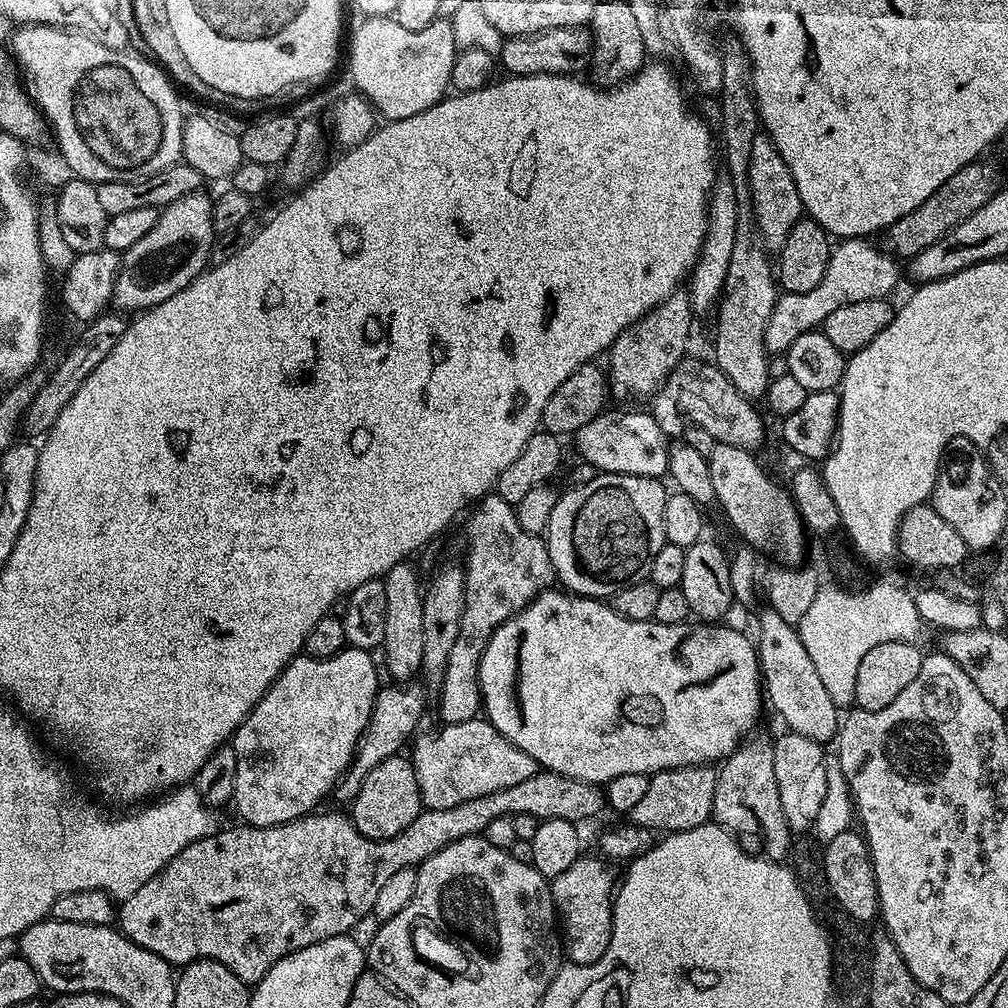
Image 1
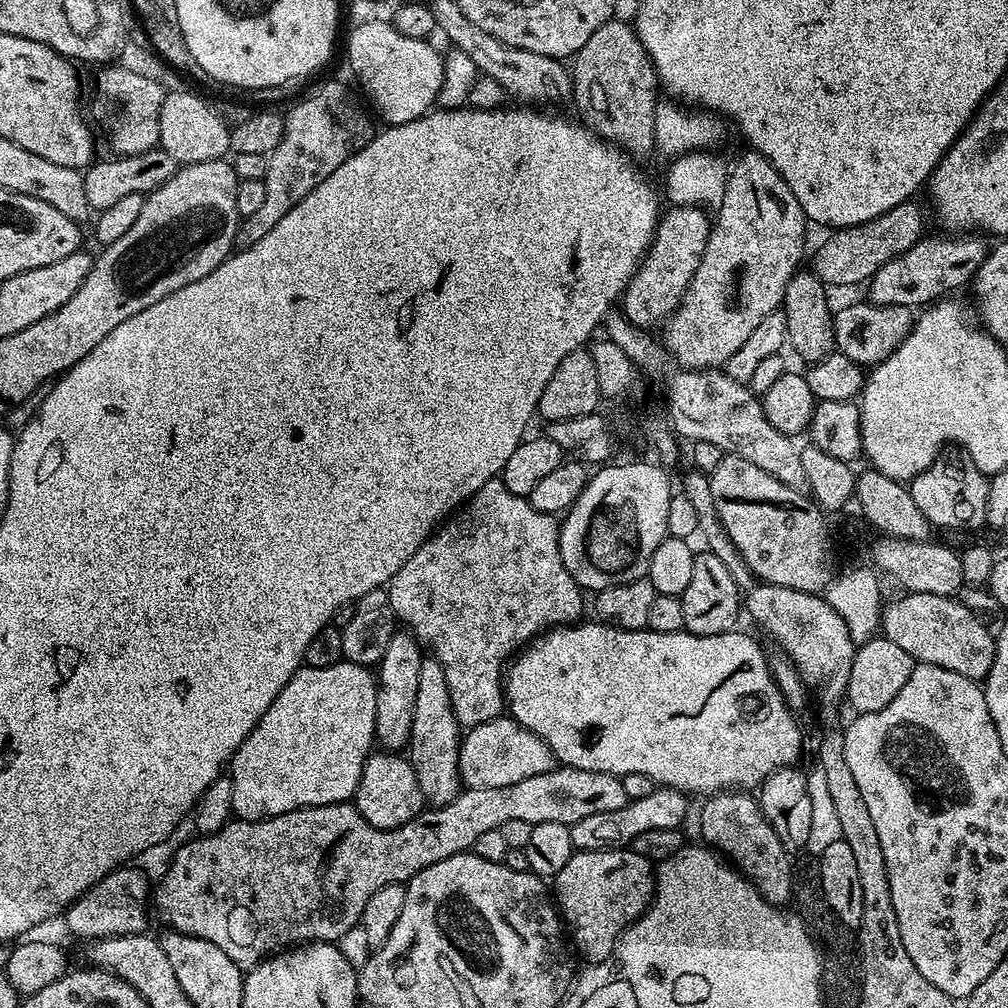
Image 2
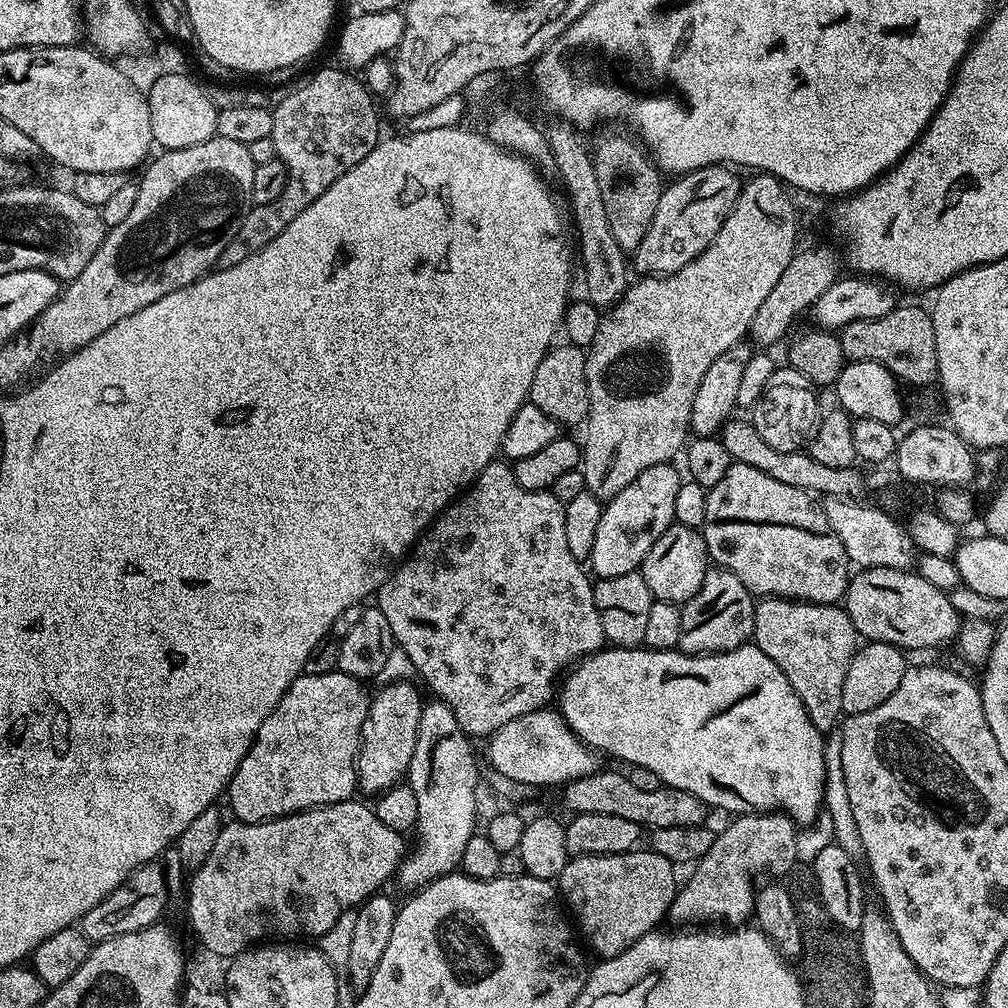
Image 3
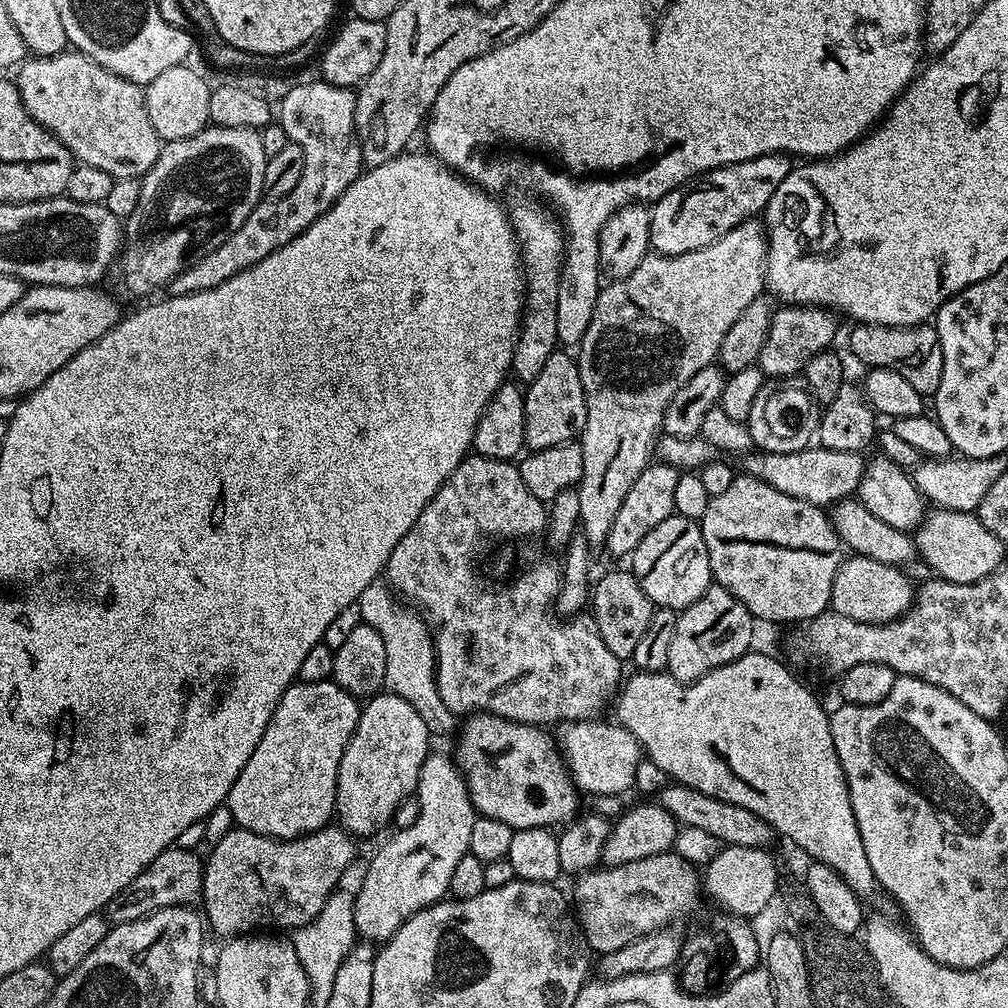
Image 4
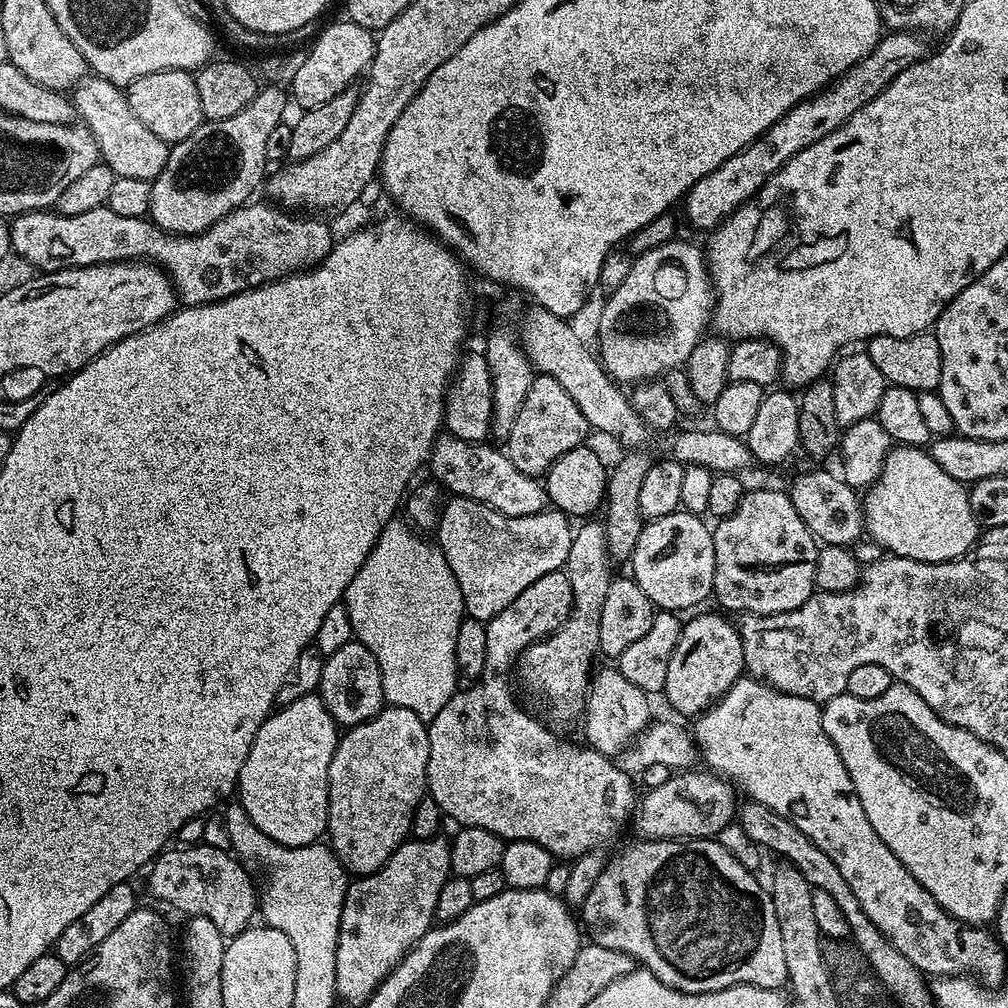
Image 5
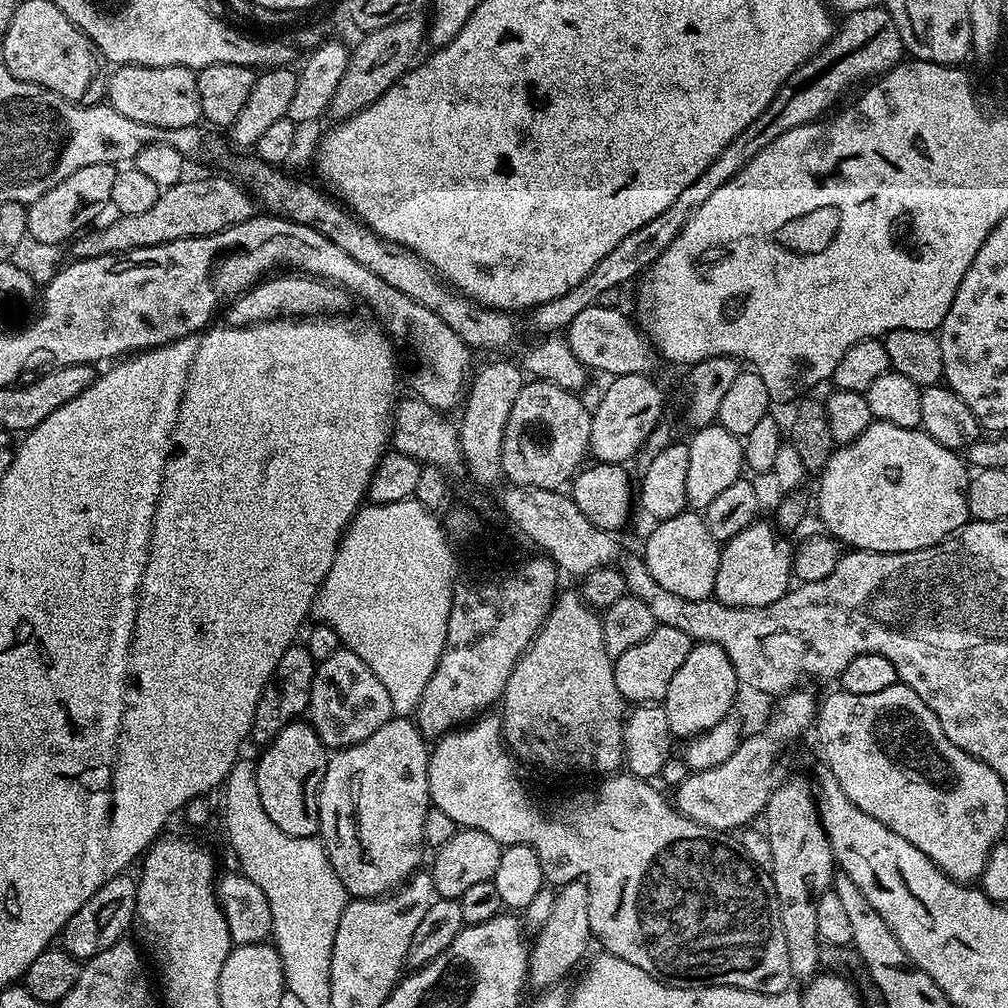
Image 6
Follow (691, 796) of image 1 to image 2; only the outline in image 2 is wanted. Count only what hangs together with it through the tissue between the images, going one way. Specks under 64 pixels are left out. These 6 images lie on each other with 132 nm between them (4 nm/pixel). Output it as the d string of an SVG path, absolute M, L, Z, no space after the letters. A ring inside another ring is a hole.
M657 787L655 792L646 794L646 798L629 800L626 806L618 810L609 810L606 814L590 814L570 826L570 842L578 852L601 852L611 848L627 848L634 838L645 830L666 830L680 828L688 816L689 797L677 788Z

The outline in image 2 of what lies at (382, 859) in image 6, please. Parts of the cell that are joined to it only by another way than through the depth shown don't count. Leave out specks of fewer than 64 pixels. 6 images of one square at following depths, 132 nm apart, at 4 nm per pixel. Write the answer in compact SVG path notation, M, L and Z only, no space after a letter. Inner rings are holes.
M397 630L375 673L376 740L381 749L400 750L408 743L414 722L414 698L418 695L418 670L422 670L423 661L422 648L416 637L407 630Z

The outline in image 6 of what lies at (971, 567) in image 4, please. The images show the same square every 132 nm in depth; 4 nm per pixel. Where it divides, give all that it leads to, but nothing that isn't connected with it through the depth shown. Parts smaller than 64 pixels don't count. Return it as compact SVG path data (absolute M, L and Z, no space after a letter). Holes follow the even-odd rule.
M873 420L862 430L862 434L858 434L858 438L854 438L852 444L839 445L826 462L824 469L818 474L820 489L816 492L816 512L820 515L821 522L824 523L823 531L841 545L848 544L844 546L862 552L909 552L910 550L922 550L926 546L934 546L938 542L942 542L946 537L952 536L957 530L963 528L970 520L968 503L966 502L970 468L961 457L960 461L956 456L959 455L953 449L942 446L920 428L903 428L902 426L894 426L890 422Z

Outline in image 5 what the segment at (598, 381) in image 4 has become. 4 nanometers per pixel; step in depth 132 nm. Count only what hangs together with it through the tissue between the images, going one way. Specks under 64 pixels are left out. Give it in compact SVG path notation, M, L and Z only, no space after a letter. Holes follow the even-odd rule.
M683 238L654 246L654 250L639 253L629 263L625 280L607 293L608 301L600 312L600 365L617 384L635 386L652 382L671 368L687 365L690 350L705 335L714 307L712 277L708 275L705 253L696 244L687 244ZM592 522L581 523L584 525L573 531L570 552L562 569L573 591L573 608L569 616L556 632L525 649L518 661L518 674L520 672L525 686L538 699L545 700L554 715L564 720L572 720L575 716L577 719L584 711L584 698L594 675L592 655L597 655L600 647L598 626L602 622L602 605L614 579L614 564L608 554L604 525L588 523Z

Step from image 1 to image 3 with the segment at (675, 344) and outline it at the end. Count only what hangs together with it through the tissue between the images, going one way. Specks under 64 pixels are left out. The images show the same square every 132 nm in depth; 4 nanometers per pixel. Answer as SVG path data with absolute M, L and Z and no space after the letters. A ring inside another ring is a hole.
M728 166L699 168L683 173L663 189L654 220L634 251L641 277L674 274L714 242L718 230L722 230L722 222L726 222L740 196L742 180L732 172L735 171Z

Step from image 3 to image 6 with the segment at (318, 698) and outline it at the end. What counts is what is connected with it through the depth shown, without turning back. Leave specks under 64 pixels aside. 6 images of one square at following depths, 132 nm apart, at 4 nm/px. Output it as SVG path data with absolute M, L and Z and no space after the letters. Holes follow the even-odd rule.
M297 718L261 752L264 753L256 760L256 781L266 818L291 836L316 836L320 831L320 783L328 769L329 749L324 747L311 723Z

